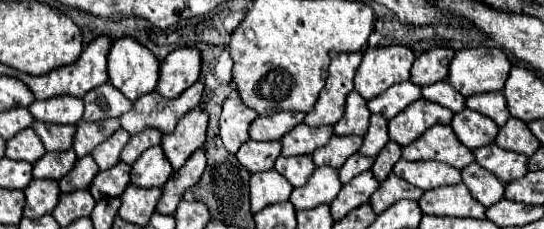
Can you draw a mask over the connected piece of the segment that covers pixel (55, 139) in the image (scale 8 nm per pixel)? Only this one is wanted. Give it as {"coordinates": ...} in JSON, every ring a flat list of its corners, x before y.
{"coordinates":[[35,120,31,128,41,138,45,150,49,150,49,152,69,150,71,144,73,144,75,126,69,126,69,124,49,124,49,122]]}

